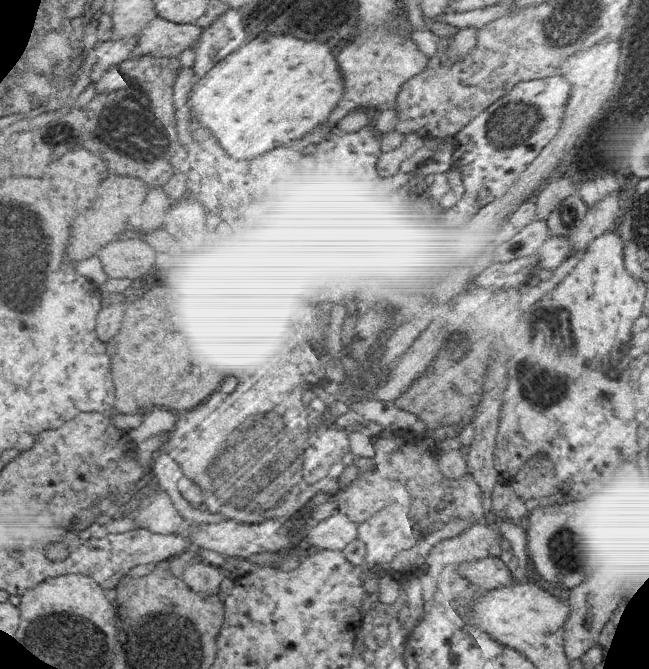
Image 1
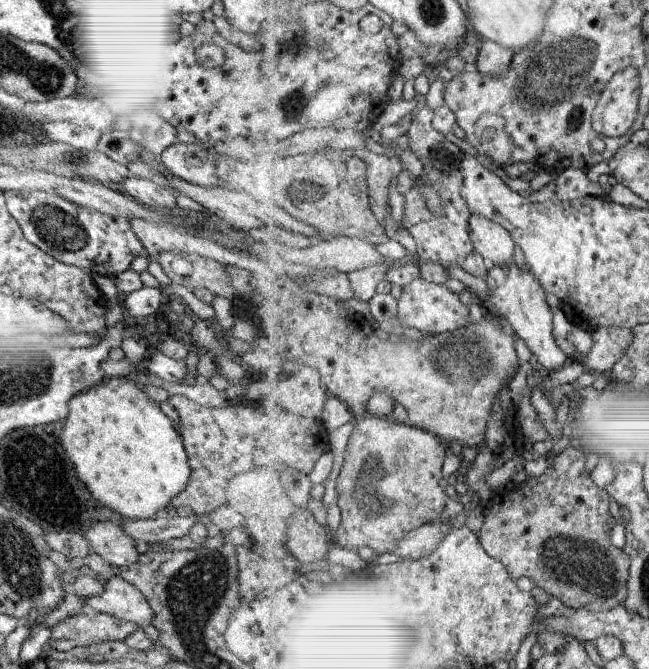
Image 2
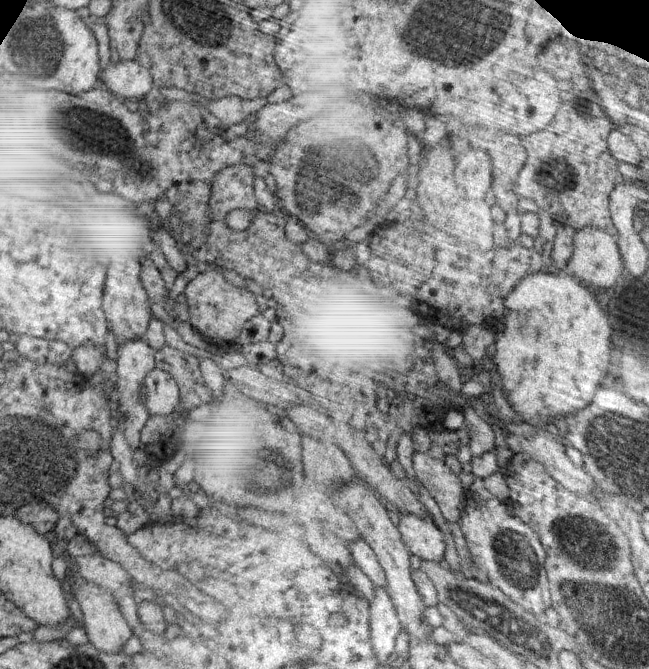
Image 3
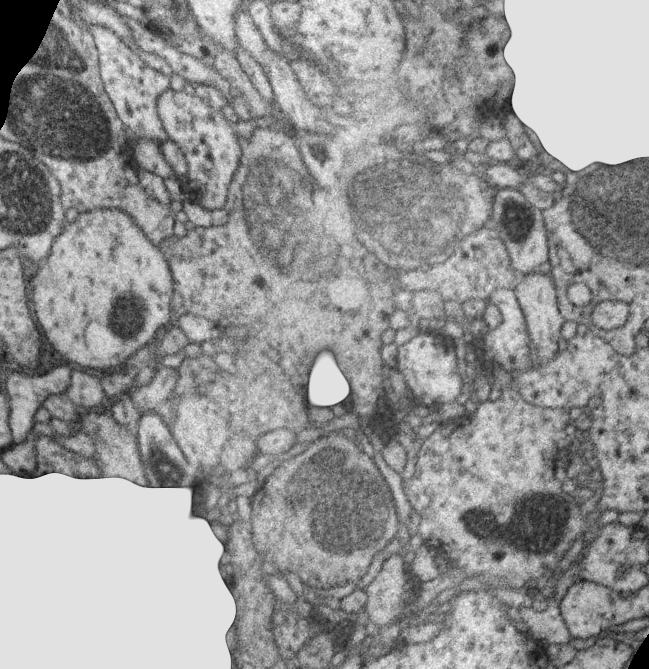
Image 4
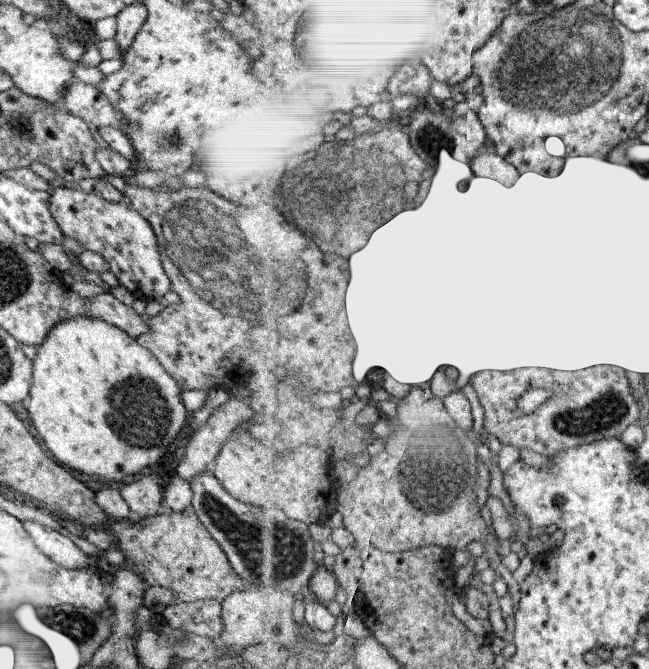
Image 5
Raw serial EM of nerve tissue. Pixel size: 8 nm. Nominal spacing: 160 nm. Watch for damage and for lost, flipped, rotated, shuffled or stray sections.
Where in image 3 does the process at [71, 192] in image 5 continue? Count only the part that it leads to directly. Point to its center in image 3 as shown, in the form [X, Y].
[422, 537]

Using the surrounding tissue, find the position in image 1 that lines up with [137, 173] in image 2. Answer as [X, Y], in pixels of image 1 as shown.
[538, 212]

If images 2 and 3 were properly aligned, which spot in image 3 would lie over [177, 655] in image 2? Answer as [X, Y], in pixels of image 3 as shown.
[602, 117]

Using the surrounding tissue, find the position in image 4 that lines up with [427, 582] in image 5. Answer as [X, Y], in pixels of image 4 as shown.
[292, 612]

